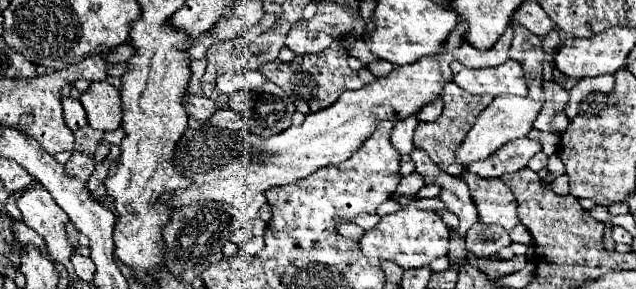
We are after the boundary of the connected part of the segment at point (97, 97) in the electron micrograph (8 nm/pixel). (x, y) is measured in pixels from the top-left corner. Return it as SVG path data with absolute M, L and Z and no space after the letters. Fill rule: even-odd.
M93 82L81 96L87 122L95 130L117 130L121 126L121 98L119 90L107 82Z

